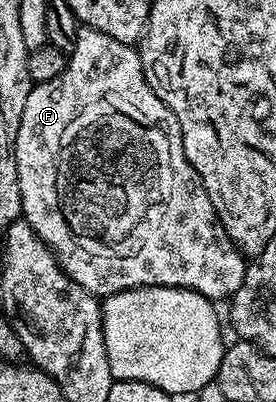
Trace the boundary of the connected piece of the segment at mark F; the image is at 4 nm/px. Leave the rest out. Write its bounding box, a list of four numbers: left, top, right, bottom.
[17,28,246,299]

